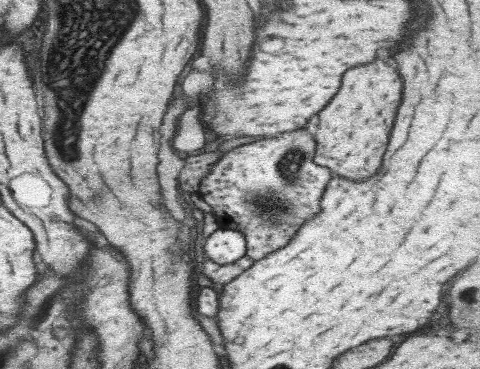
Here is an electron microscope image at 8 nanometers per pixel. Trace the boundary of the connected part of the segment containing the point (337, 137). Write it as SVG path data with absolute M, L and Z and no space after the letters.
M375 59L373 63L347 69L341 79L339 93L317 113L317 130L314 134L315 149L312 160L315 165L326 167L334 176L345 177L351 182L361 182L371 177L380 167L389 139L395 109L401 101L401 79L393 67Z

